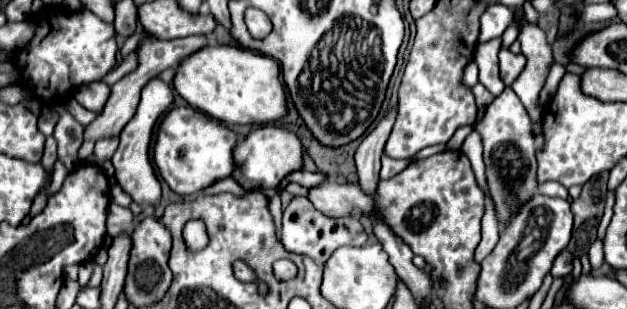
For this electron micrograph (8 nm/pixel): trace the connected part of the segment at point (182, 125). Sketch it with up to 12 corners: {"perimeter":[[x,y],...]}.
{"perimeter":[[193,107],[161,121],[153,159],[179,195],[231,177],[237,135]]}

